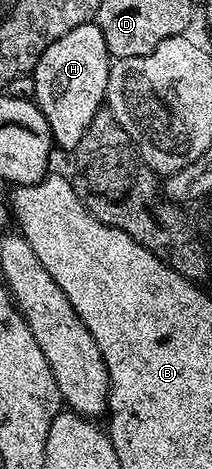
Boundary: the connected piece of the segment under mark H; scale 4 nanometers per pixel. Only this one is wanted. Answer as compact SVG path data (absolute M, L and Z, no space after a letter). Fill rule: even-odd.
M94 22L74 26L74 30L70 30L70 34L62 34L62 38L58 38L58 42L46 46L46 50L40 56L31 75L36 87L34 103L40 107L50 126L52 143L57 149L75 150L78 142L82 142L82 136L89 129L90 122L94 122L96 115L105 107L112 62L113 57L108 54L106 38L102 38L102 30Z

